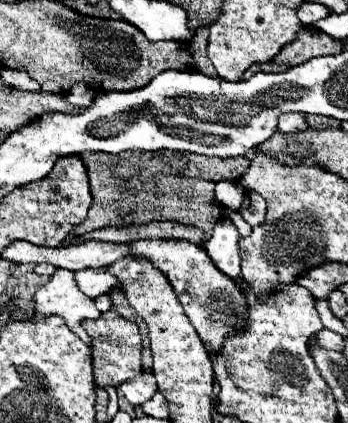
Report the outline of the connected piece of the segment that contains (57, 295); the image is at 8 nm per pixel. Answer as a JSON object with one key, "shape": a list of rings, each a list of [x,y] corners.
{"shape":[[[56,269],[50,281],[40,287],[34,295],[35,315],[62,315],[70,329],[88,345],[92,345],[90,335],[82,329],[84,319],[98,319],[102,313],[96,309],[94,299],[86,297],[74,279],[72,271]]]}

